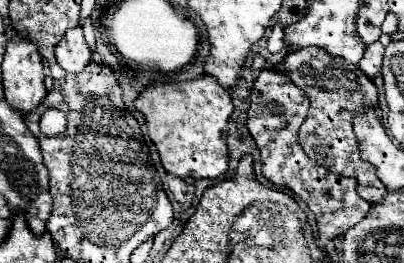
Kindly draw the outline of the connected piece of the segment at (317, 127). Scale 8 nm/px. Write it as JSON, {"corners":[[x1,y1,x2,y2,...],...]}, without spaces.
{"corners":[[303,47,299,51,287,53,287,57,277,67,281,67,281,71,285,71,285,75,299,89,303,89,311,101,309,115,299,129,301,147,307,153,307,157,311,157,317,165,323,165,337,175,357,177,359,179,357,193,373,205,379,203,387,189,377,179,377,169,373,169,373,165,369,165,367,161,361,161,361,151,353,131,353,119,365,107,367,109,379,107,375,83,357,65,349,65,345,59,325,55,325,51,317,47]]}

